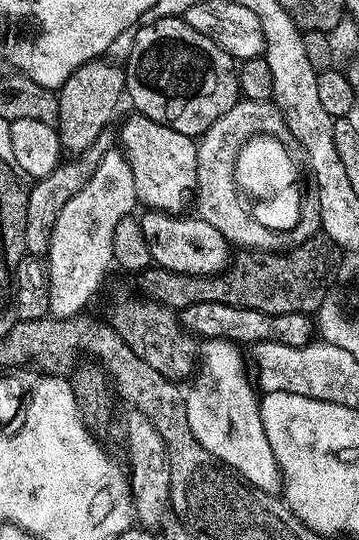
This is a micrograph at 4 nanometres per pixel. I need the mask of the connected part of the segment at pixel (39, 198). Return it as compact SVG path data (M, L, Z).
M106 131L98 135L98 139L86 151L75 154L71 159L61 160L56 170L49 177L41 177L35 182L33 189L27 190L28 202L26 203L26 231L24 232L24 248L33 257L43 258L50 247L50 239L54 231L54 223L58 223L58 215L82 187L90 179L90 175L96 173L96 168L104 160L104 153L107 149L113 148L114 137L111 132Z

